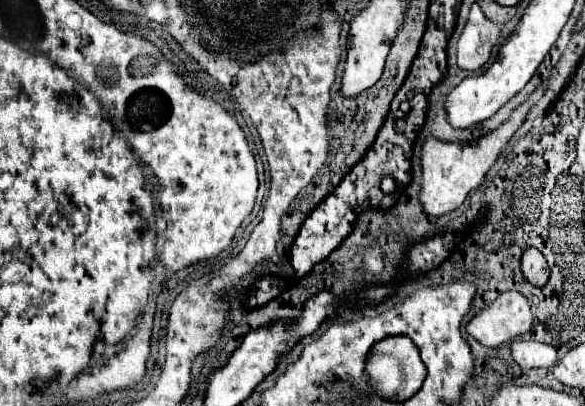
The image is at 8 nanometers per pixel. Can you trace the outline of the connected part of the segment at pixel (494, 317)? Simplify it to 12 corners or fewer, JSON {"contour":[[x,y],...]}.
{"contour":[[501,292],[467,324],[483,346],[497,348],[531,330],[519,292]]}

